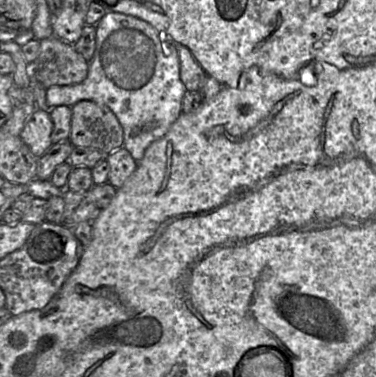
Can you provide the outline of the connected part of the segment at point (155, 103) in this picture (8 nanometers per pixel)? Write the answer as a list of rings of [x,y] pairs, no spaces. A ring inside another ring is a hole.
[[[107,12],[95,27],[96,45],[93,58],[89,62],[87,77],[78,84],[47,88],[47,107],[48,109],[62,105],[72,107],[82,100],[107,106],[123,128],[123,147],[139,163],[150,144],[162,138],[182,113],[182,99],[187,89],[180,79],[177,46],[148,22],[131,15]]]

